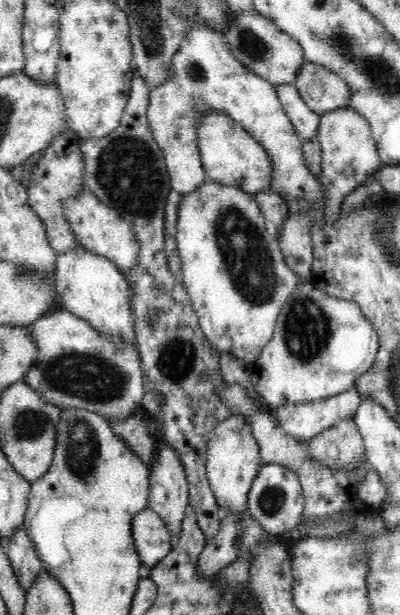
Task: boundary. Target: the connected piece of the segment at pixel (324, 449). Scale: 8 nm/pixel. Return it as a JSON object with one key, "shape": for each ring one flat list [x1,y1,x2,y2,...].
{"shape":[[352,416,336,422,331,428,317,434,314,438,301,439,301,441,307,443,307,451,313,459,328,467,349,469,359,466,366,460,363,439]]}

